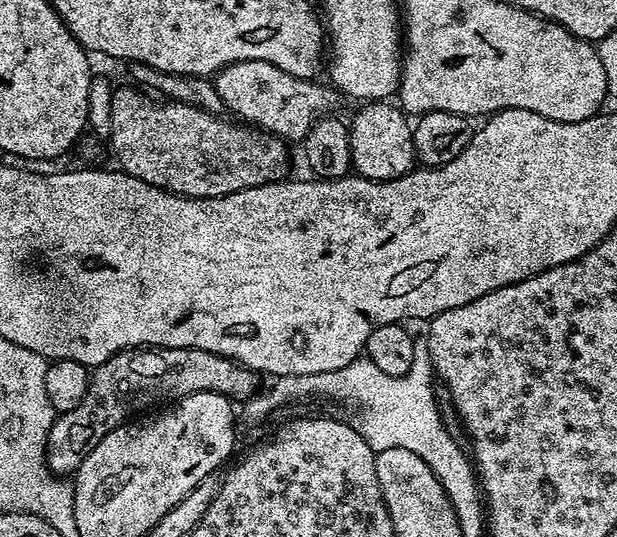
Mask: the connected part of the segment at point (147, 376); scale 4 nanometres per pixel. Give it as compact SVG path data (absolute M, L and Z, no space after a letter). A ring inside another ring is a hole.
M126 348L91 373L88 396L81 404L74 406L74 410L57 415L48 435L48 468L57 477L71 477L82 466L86 454L90 454L90 450L110 434L110 430L131 421L135 412L143 413L165 402L175 402L199 392L217 392L233 402L243 402L257 394L256 380L257 373L252 369L206 350Z

